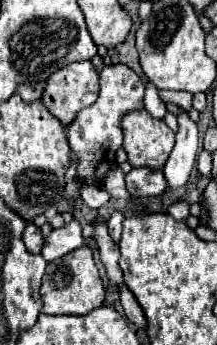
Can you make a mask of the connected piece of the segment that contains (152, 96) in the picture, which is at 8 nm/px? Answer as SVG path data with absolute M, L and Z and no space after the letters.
M147 83L147 91L145 91L145 109L155 119L163 119L167 113L165 103L161 103L161 99L157 99L157 89L151 83Z

